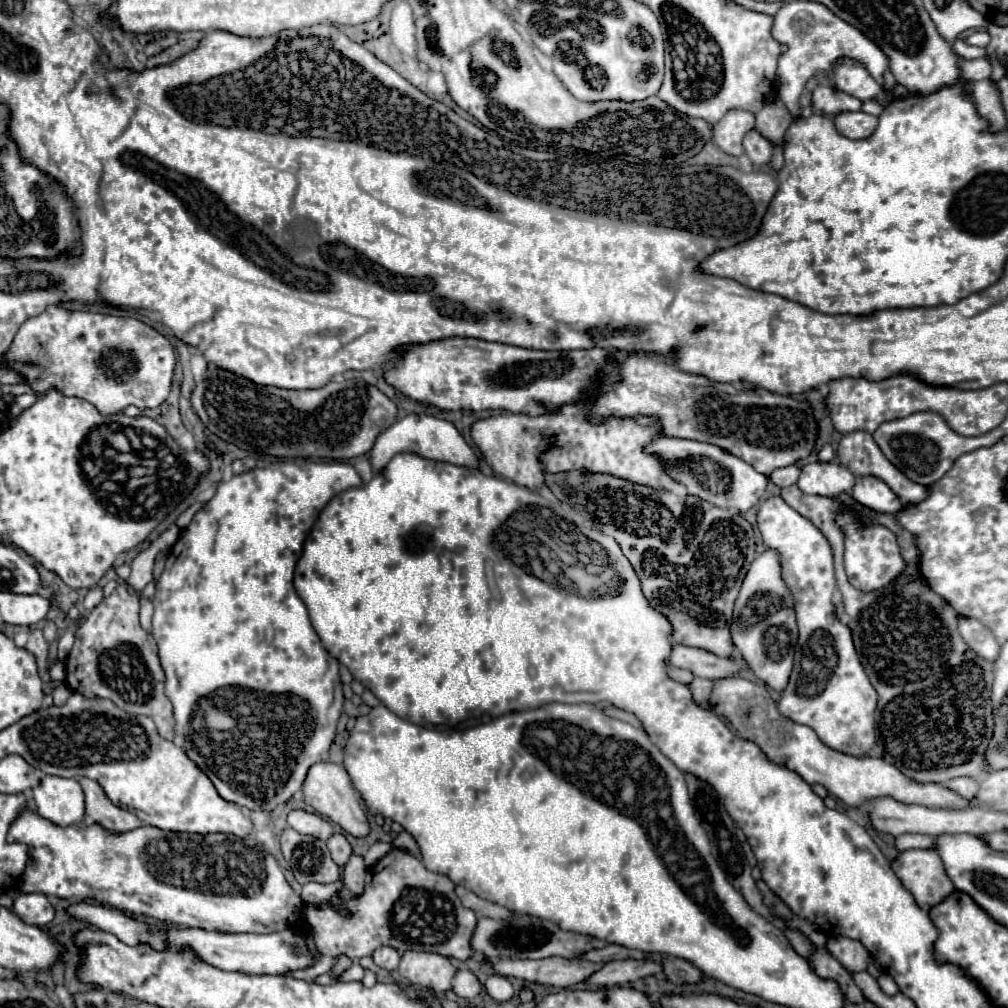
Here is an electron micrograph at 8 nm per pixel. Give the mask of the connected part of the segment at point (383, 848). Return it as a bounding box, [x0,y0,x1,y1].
[365,842,393,866]

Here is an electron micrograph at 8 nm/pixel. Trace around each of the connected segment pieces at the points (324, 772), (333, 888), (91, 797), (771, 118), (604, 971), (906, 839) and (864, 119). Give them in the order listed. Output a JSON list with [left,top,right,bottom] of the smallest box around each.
[[303,762,369,838],[301,882,343,904],[79,778,145,834],[757,100,793,146],[587,960,661,988],[895,834,935,850],[833,112,877,140]]

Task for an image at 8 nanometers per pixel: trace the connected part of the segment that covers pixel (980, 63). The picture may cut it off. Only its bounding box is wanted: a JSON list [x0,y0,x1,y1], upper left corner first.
[961,60,991,80]

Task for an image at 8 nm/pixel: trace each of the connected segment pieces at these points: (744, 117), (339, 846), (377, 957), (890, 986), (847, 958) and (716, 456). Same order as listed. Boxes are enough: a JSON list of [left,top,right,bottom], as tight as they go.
[[713,110,755,156],[327,834,351,868],[373,946,401,970],[877,974,899,996],[827,936,869,972],[647,438,769,512]]

